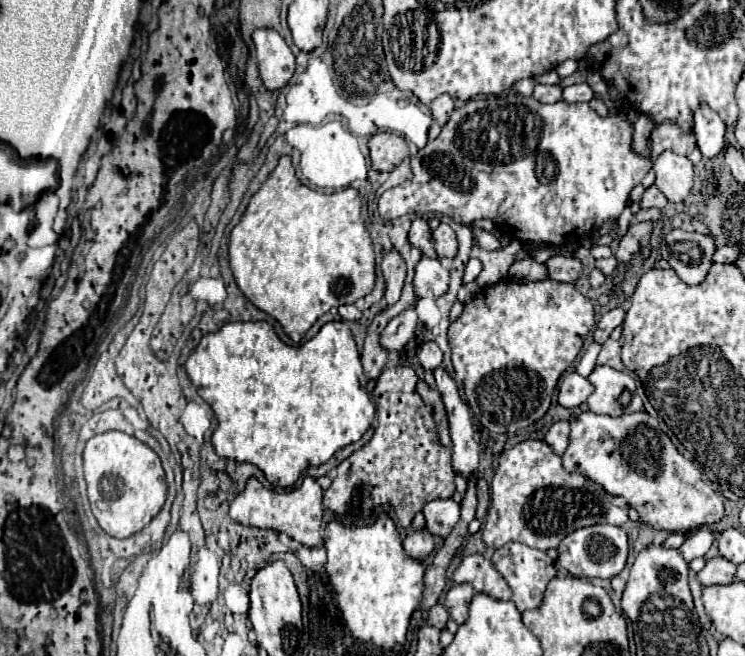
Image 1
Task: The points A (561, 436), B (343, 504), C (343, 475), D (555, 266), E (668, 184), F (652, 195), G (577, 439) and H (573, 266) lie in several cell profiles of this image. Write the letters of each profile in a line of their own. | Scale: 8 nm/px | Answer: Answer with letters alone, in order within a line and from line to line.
A
B C
D H
E
F
G

